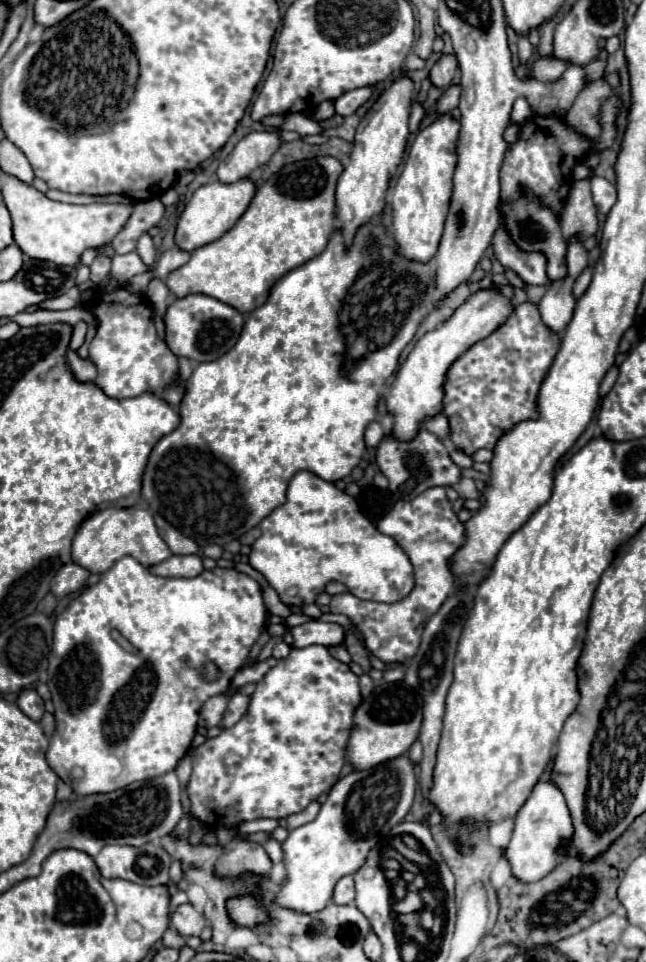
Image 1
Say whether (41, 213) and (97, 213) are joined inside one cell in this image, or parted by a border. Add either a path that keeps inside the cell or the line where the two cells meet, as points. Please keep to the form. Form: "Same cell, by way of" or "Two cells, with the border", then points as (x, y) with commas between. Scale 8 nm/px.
Same cell, by way of (69, 220)

